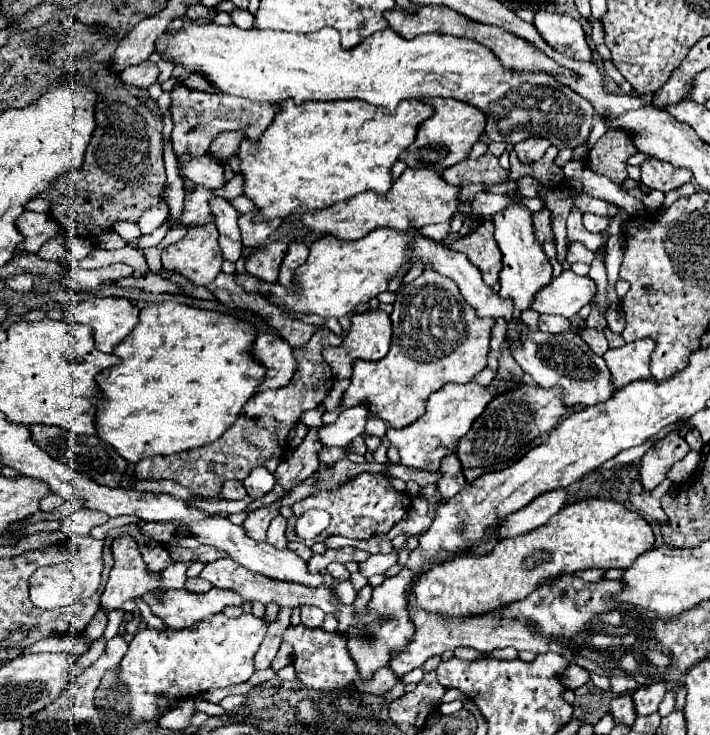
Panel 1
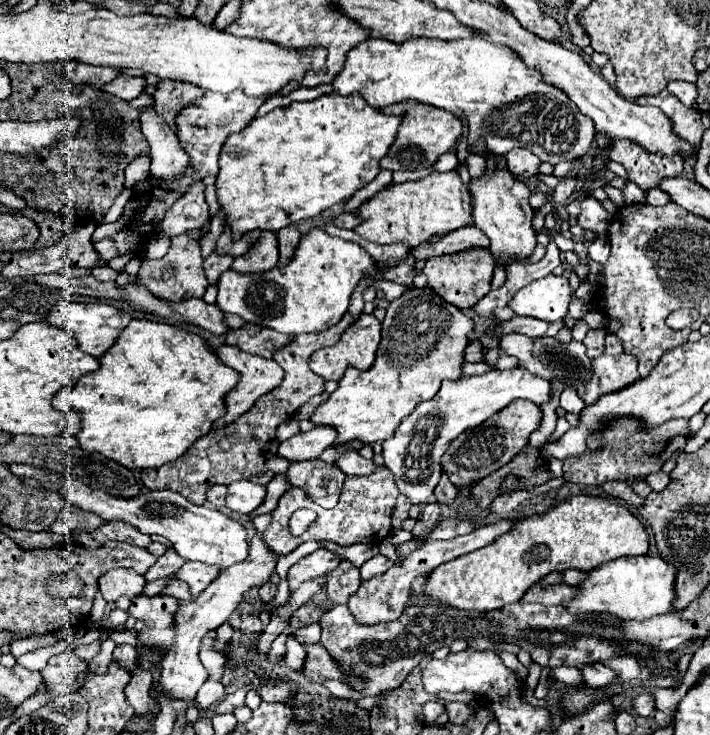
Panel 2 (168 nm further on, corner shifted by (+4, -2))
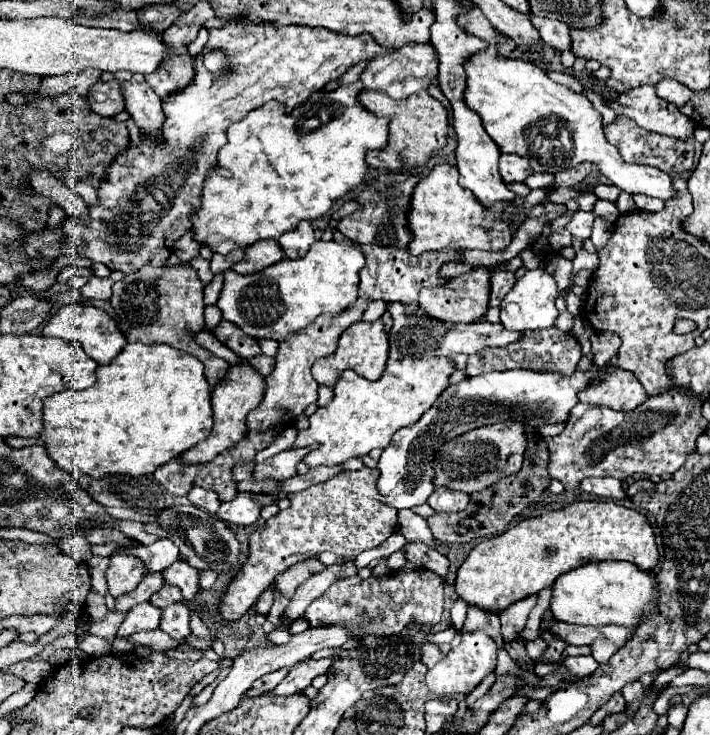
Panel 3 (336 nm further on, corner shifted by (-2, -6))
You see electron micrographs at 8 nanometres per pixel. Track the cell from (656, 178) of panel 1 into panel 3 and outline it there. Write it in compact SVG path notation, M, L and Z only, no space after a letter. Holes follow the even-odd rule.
M617 116L603 130L605 130L605 138L609 140L609 144L613 144L619 150L619 154L625 162L653 166L667 174L683 174L693 168L693 140L677 140L671 136L649 132L649 130L633 124L633 120L629 120L627 116Z

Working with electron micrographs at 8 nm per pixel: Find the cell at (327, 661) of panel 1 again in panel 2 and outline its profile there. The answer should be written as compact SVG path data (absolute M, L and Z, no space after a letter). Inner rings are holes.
M303 644L307 658L303 664L303 674L317 684L323 684L327 680L339 680L349 684L351 676L343 676L343 670L339 668L339 664L335 664L335 660L331 660L331 656L327 656L327 650L323 648L323 644Z

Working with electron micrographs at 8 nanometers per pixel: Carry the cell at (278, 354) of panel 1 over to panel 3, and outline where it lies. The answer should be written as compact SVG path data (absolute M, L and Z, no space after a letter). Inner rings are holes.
M239 364L239 366L231 366L227 372L227 378L213 390L211 394L211 404L213 404L213 432L209 432L209 436L205 440L201 440L201 444L197 444L197 448L189 448L189 452L185 452L185 456L181 456L185 460L185 464L203 464L213 460L219 452L235 446L247 432L247 414L259 406L259 402L263 400L263 390L265 390L265 378L259 376L249 364Z

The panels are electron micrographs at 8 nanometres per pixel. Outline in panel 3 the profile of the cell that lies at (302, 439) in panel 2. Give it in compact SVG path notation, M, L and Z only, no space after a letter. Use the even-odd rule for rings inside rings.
M289 448L289 450L283 450L279 452L277 456L265 460L263 464L257 464L253 468L253 478L255 480L287 480L291 476L295 476L295 466L305 458L305 454L313 450L313 448Z

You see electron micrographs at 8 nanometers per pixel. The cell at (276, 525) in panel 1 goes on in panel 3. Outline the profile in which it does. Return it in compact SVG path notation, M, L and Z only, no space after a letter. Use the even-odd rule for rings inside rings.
M177 602L177 604L171 604L169 608L163 608L159 628L163 632L167 632L169 636L177 638L177 640L189 636L191 628L189 628L189 610L187 610L187 606L183 602Z

